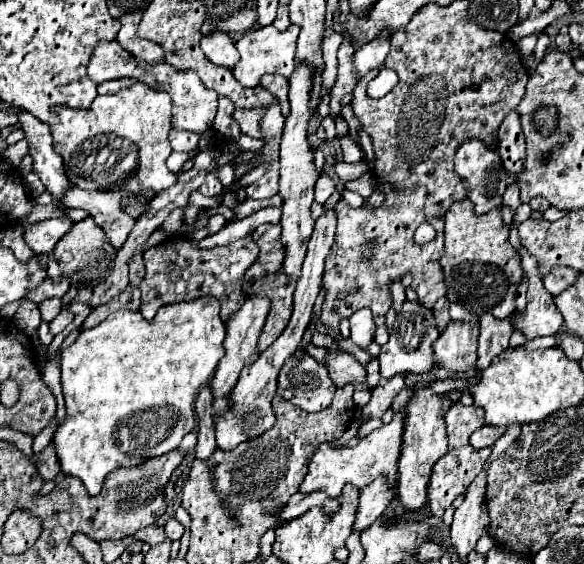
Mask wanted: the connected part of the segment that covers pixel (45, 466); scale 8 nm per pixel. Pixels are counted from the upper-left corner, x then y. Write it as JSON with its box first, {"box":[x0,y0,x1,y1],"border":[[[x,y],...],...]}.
{"box":[35,441,59,481],"border":[[[51,441],[41,453],[37,453],[35,459],[37,459],[35,467],[39,469],[39,475],[41,475],[45,481],[53,479],[53,477],[59,473],[59,461],[57,461],[57,453],[55,453],[53,441]]]}

